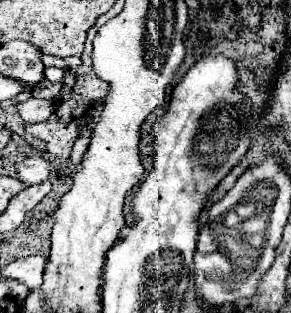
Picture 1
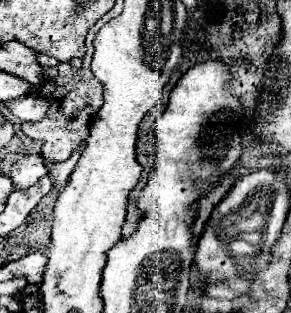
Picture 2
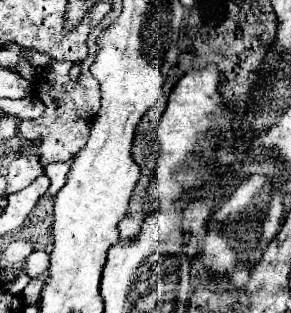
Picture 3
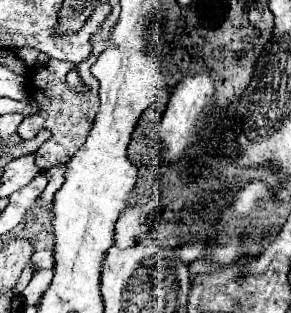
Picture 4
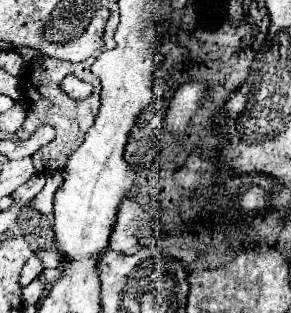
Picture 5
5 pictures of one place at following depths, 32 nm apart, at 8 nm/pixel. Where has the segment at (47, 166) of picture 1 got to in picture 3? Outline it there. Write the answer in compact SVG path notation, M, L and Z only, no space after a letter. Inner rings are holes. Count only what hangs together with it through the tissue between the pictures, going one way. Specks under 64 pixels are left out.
M30 154L30 156L22 156L18 160L14 160L8 166L8 174L6 174L6 188L4 194L12 194L18 192L22 188L26 188L30 182L34 182L40 174L44 174L44 168L40 168L38 164L38 156Z

